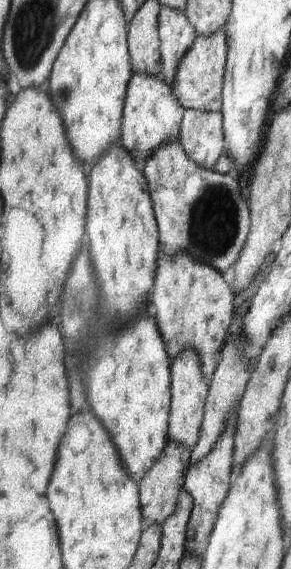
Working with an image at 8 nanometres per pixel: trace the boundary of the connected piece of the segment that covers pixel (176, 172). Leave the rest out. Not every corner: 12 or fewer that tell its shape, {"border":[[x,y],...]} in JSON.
{"border":[[177,140],[140,170],[162,253],[222,274],[250,224],[238,177]]}

